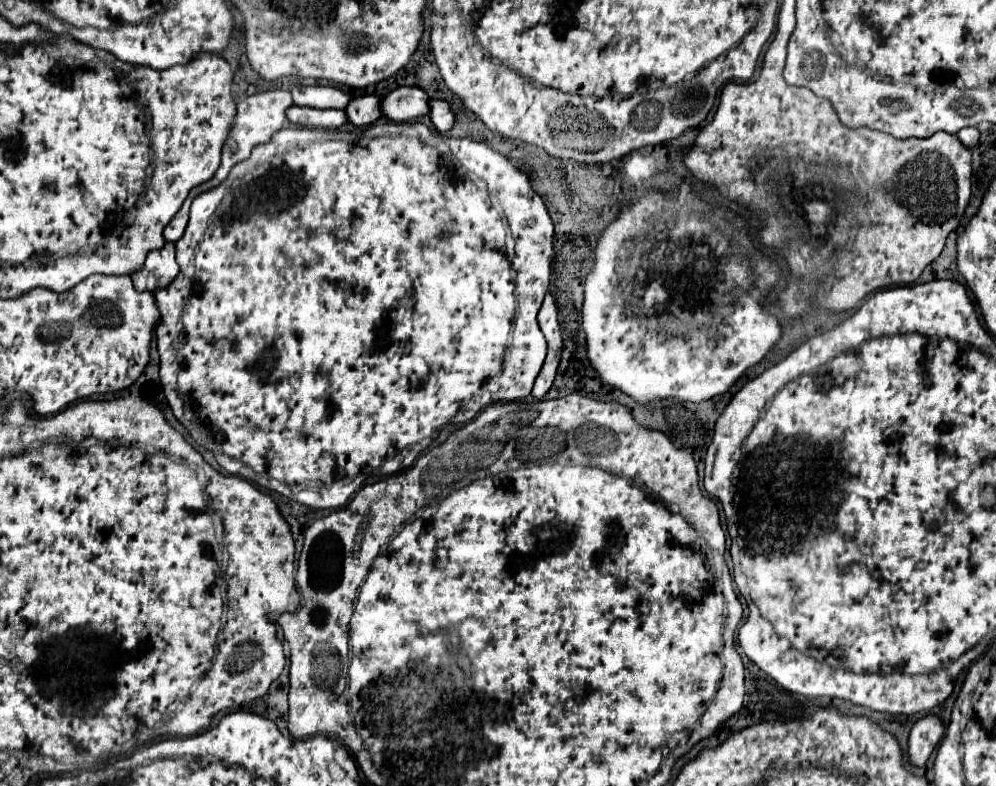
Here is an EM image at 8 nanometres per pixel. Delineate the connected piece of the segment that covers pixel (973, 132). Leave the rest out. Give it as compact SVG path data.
M965 127L965 129L961 129L961 131L957 133L957 139L959 139L967 149L971 149L971 147L979 141L979 131L977 131L977 127Z

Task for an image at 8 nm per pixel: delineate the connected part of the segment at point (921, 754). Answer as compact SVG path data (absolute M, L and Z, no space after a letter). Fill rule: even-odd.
M925 715L921 717L909 735L909 759L913 765L921 767L933 753L933 749L939 745L939 741L945 735L945 727L941 717L937 715Z

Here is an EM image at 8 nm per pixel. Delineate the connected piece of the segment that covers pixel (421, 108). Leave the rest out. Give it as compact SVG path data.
M399 87L381 99L381 113L383 113L383 117L397 121L397 123L411 121L415 117L429 113L427 101L429 101L429 97L423 89Z

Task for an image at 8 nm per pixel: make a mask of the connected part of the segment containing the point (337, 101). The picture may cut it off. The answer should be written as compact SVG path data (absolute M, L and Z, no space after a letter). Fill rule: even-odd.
M291 87L293 105L299 107L311 107L311 109L345 109L345 103L349 103L349 95L343 93L337 87Z

